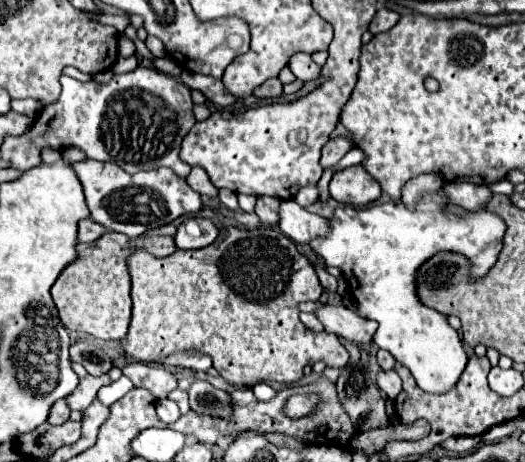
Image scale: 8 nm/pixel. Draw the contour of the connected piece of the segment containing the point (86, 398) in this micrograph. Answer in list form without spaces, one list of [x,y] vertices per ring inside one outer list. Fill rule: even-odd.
[[[113,368],[109,370],[109,374],[103,374],[100,377],[92,377],[87,375],[80,379],[78,387],[73,393],[66,397],[66,401],[72,411],[84,411],[91,402],[96,398],[98,390],[101,386],[109,386],[111,382],[121,378],[121,370]]]

